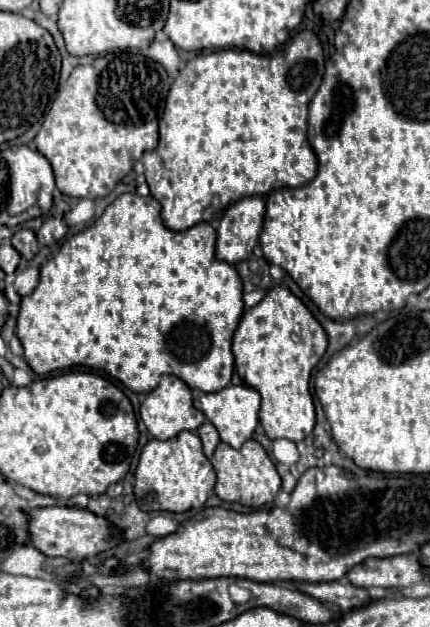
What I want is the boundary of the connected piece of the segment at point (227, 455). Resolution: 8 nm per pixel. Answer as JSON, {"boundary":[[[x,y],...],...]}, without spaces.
{"boundary":[[[247,440],[239,450],[235,450],[235,448],[221,442],[219,448],[215,450],[213,458],[211,458],[211,464],[213,464],[215,474],[217,474],[215,494],[221,500],[261,508],[265,504],[271,504],[275,494],[281,488],[281,476],[279,476],[275,464],[267,456],[263,446],[259,442],[255,442],[255,440]]]}

